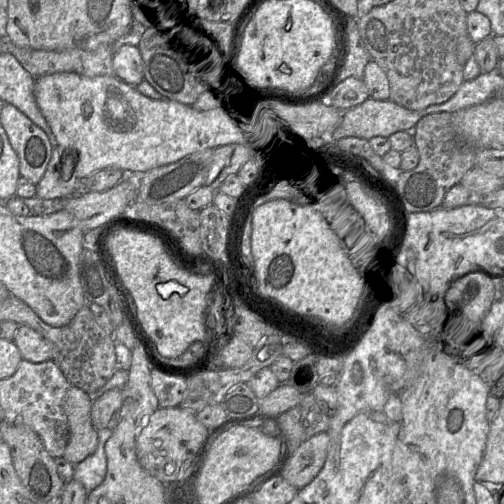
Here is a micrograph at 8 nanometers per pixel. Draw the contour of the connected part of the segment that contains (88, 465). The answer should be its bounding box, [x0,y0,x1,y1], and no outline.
[73,428,112,493]

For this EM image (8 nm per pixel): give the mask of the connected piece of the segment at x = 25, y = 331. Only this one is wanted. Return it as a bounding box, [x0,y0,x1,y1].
[13,326,53,363]

